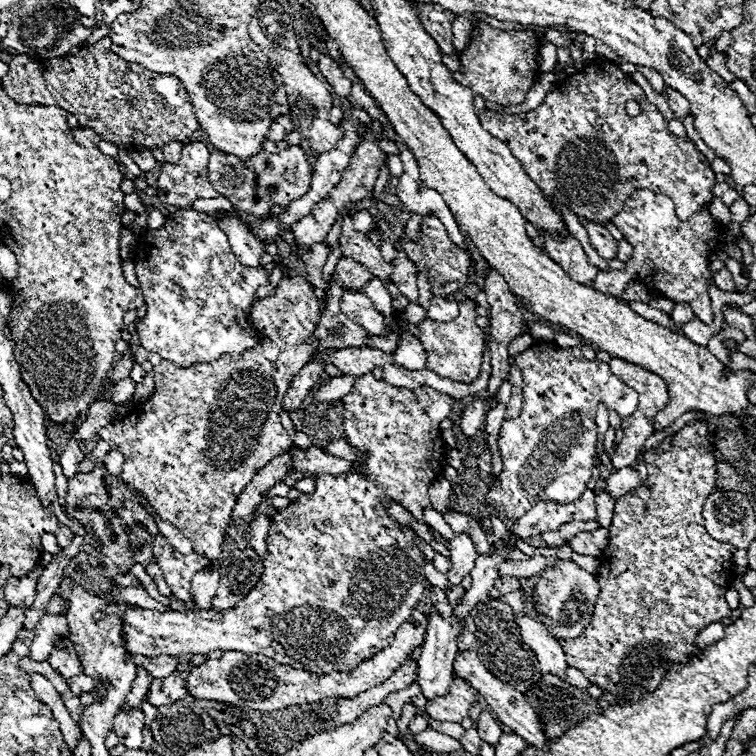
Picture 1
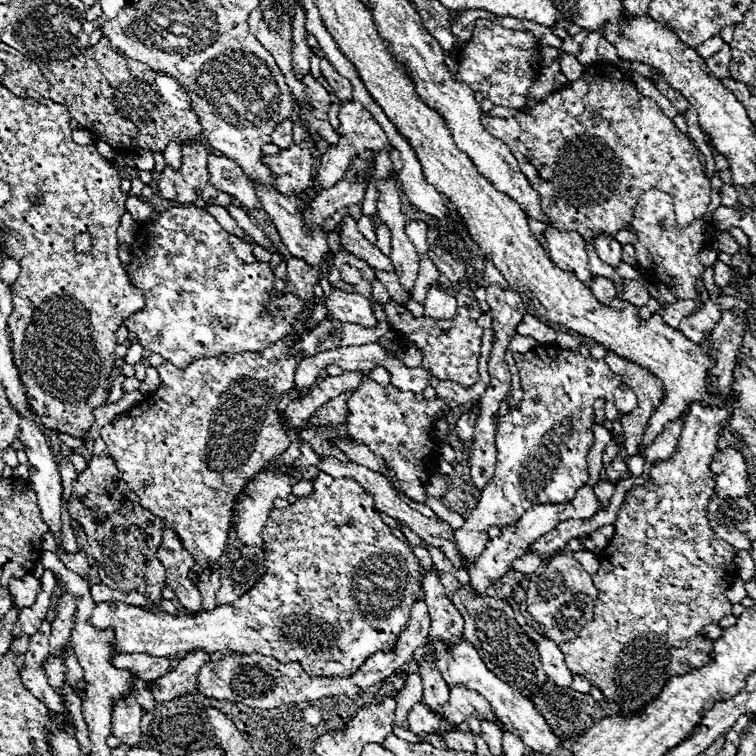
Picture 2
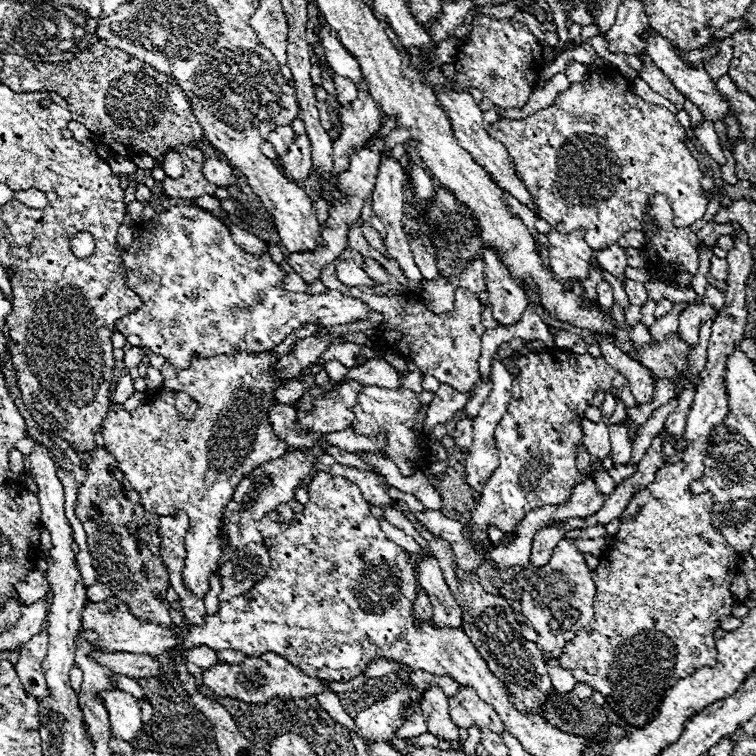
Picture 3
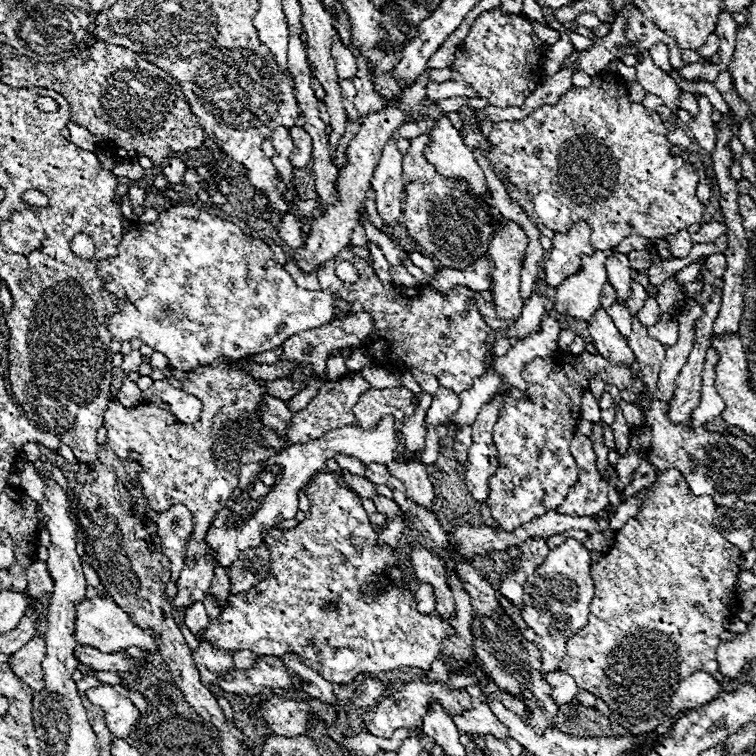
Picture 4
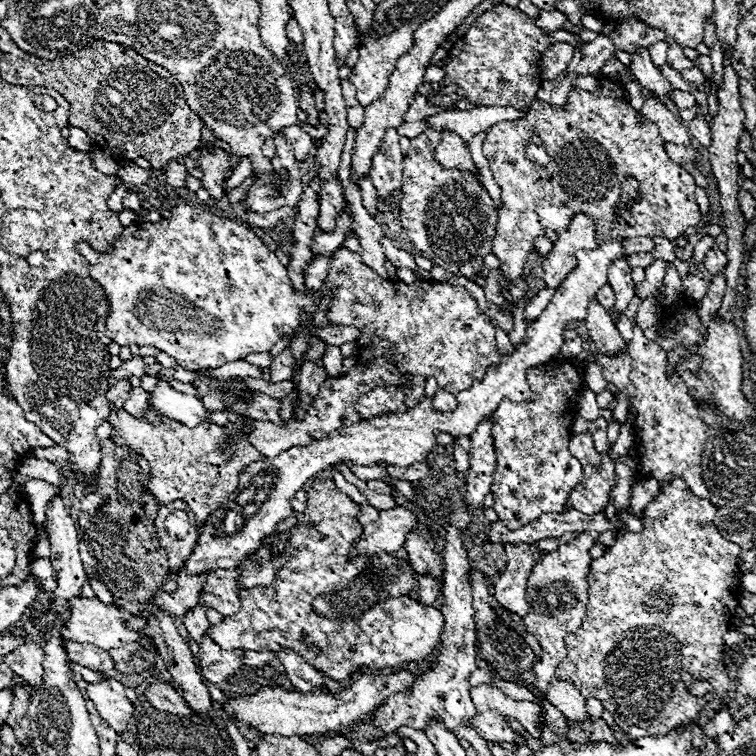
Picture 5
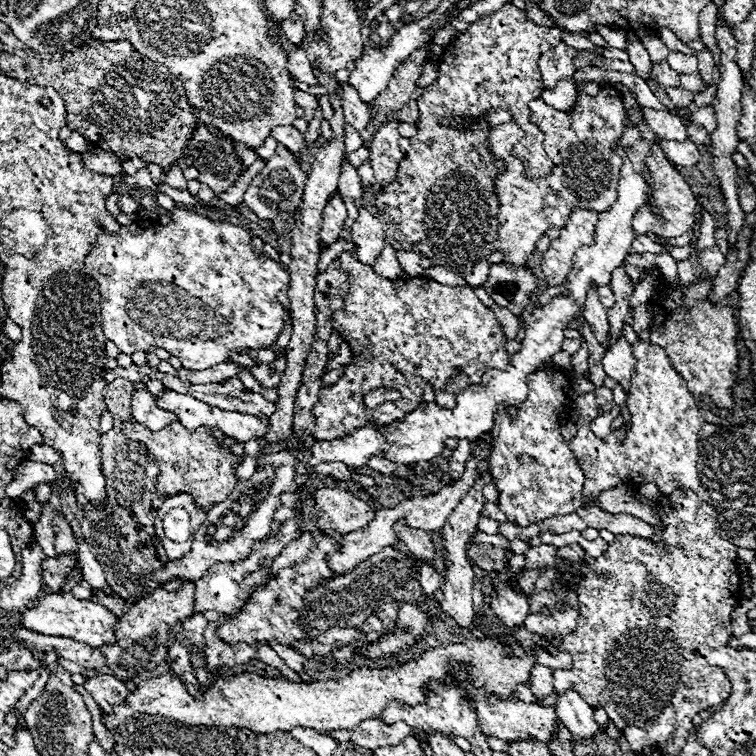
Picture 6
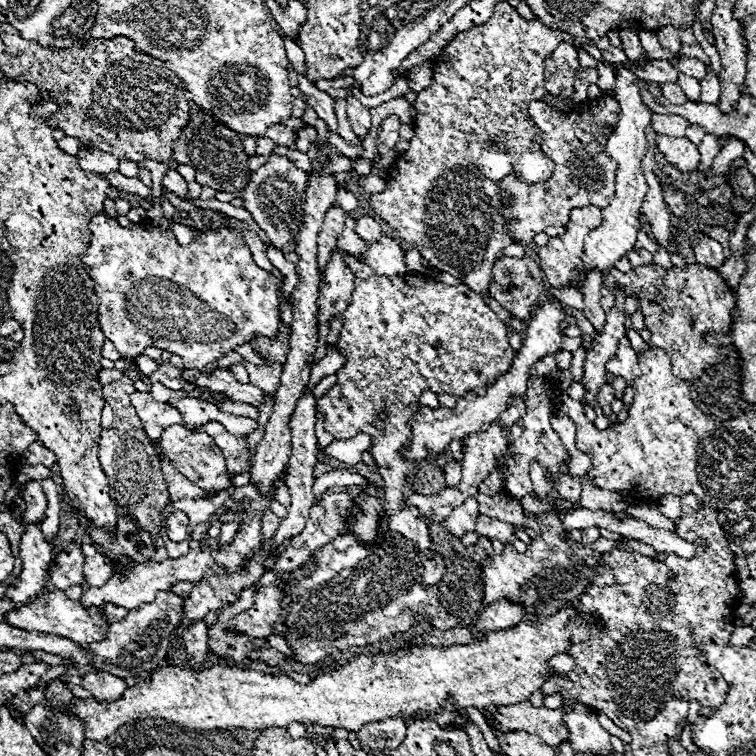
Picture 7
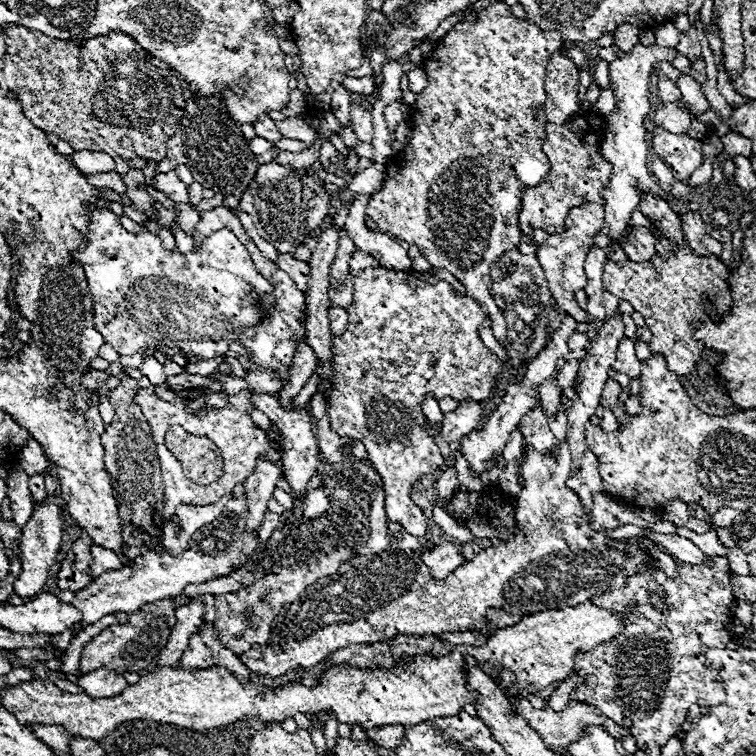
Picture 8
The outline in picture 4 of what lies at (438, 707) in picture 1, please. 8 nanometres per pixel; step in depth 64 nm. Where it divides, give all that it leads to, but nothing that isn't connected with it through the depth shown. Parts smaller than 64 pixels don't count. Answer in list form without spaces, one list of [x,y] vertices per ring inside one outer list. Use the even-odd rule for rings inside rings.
[[[468,686],[466,692],[470,694],[470,702],[472,708],[464,710],[464,714],[456,714],[452,720],[458,726],[458,730],[466,730],[466,732],[476,732],[476,734],[492,734],[498,740],[508,738],[508,730],[506,726],[494,716],[494,712],[490,710],[488,704],[482,702],[480,698],[480,688],[476,686]]]

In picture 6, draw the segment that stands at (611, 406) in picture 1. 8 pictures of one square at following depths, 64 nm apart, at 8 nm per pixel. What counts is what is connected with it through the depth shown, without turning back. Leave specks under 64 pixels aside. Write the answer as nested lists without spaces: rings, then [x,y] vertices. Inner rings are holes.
[[[620,338],[604,356],[602,356],[604,372],[612,380],[616,380],[626,392],[630,392],[630,374],[634,372],[636,360],[632,356],[632,346]],[[554,366],[536,370],[528,378],[528,400],[518,406],[506,406],[494,416],[490,472],[500,492],[498,508],[510,524],[528,526],[548,516],[570,514],[582,504],[584,472],[560,434],[560,426],[570,420],[564,416],[572,416],[570,382],[572,376],[566,370]]]

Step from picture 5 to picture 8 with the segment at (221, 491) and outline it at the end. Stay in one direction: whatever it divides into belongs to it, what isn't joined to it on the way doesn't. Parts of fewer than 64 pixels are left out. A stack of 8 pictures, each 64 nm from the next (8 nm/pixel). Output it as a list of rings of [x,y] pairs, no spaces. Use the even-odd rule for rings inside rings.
[[[176,424],[166,432],[166,446],[182,464],[186,478],[200,486],[218,482],[224,474],[218,446],[208,436],[194,436]]]

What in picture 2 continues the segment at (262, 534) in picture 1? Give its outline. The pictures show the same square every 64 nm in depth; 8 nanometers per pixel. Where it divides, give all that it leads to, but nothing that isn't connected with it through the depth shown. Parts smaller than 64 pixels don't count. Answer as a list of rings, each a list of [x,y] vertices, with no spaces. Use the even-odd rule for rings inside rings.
[[[288,468],[288,474],[272,474],[262,470],[256,474],[250,484],[234,504],[234,528],[238,538],[246,546],[262,548],[262,530],[266,526],[268,514],[272,510],[274,498],[288,498],[290,494],[290,474],[294,468]]]

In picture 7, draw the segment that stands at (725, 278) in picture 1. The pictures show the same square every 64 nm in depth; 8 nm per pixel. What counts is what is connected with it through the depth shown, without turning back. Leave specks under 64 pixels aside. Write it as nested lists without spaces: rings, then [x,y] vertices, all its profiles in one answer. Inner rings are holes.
[[[696,232],[696,238],[692,240],[692,246],[694,246],[694,256],[696,256],[698,264],[710,266],[712,270],[718,270],[724,264],[722,246],[716,240],[704,236],[702,232]]]

